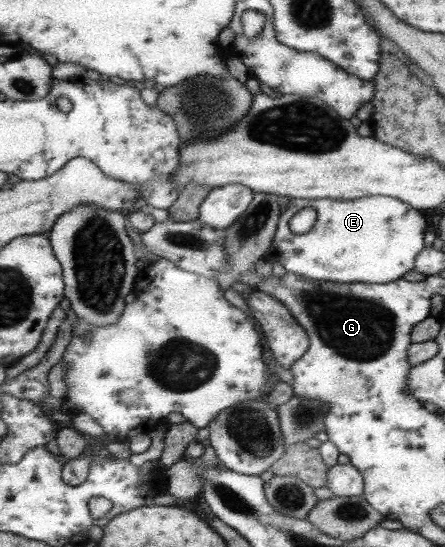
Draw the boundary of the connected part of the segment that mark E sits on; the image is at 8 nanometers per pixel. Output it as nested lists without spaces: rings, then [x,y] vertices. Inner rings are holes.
[[[385,195],[347,201],[292,198],[291,207],[280,214],[268,257],[283,265],[287,272],[297,274],[303,279],[323,279],[323,281],[341,281],[341,283],[353,283],[353,281],[390,283],[403,278],[405,273],[414,269],[415,258],[425,247],[423,237],[427,231],[427,223],[419,211],[399,199],[385,197]],[[305,207],[313,207],[317,211],[316,222],[311,231],[297,235],[289,229],[289,219]]]

